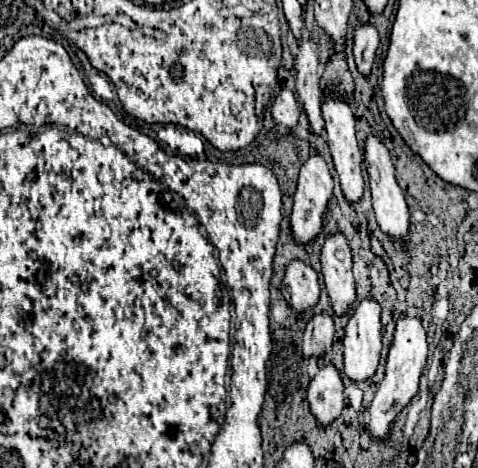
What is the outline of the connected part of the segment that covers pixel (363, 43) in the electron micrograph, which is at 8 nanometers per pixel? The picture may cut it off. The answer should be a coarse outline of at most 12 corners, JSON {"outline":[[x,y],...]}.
{"outline":[[375,26],[355,30],[353,56],[367,78],[379,48]]}

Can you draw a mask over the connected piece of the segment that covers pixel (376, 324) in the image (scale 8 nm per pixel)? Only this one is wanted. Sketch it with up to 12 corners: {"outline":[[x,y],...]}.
{"outline":[[363,300],[345,332],[345,376],[369,380],[381,358],[381,306]]}

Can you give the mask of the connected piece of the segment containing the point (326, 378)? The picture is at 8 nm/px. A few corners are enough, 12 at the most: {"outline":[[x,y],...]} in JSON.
{"outline":[[333,364],[311,380],[309,410],[321,428],[343,412],[343,382]]}

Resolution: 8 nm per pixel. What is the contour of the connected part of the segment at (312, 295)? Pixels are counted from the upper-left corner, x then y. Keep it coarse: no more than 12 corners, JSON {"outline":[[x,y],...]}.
{"outline":[[291,260],[281,288],[297,314],[315,308],[317,272]]}

